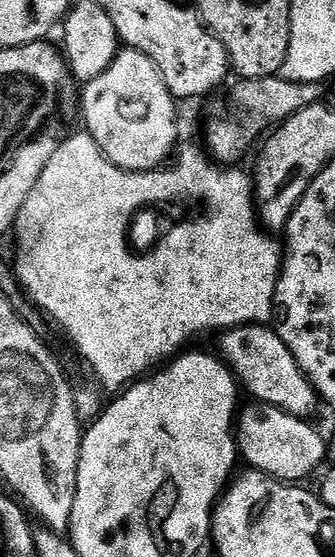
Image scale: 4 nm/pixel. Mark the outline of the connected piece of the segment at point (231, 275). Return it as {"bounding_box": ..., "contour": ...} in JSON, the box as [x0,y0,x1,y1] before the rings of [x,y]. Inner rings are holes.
{"bounding_box":[16,130,280,390],"contour":[[[79,130],[75,136],[59,143],[56,154],[52,154],[48,166],[44,166],[40,180],[22,207],[24,224],[26,220],[27,226],[38,233],[34,236],[33,230],[26,228],[18,240],[22,249],[18,252],[16,275],[21,291],[27,292],[31,302],[70,339],[71,346],[94,371],[95,378],[117,390],[125,389],[143,374],[157,369],[183,347],[185,340],[201,332],[221,334],[232,328],[262,326],[274,314],[280,244],[260,227],[251,173],[241,172],[238,166],[219,166],[199,145],[199,149],[194,144],[181,148],[177,149],[173,161],[174,172],[165,167],[153,172],[126,172],[104,158],[89,132]],[[183,196],[202,196],[202,200],[210,204],[210,216],[206,216],[202,224],[178,228],[154,256],[130,260],[130,256],[122,252],[122,240],[118,240],[118,228],[126,224],[126,216],[130,216],[138,204],[146,204],[146,200]]]}

